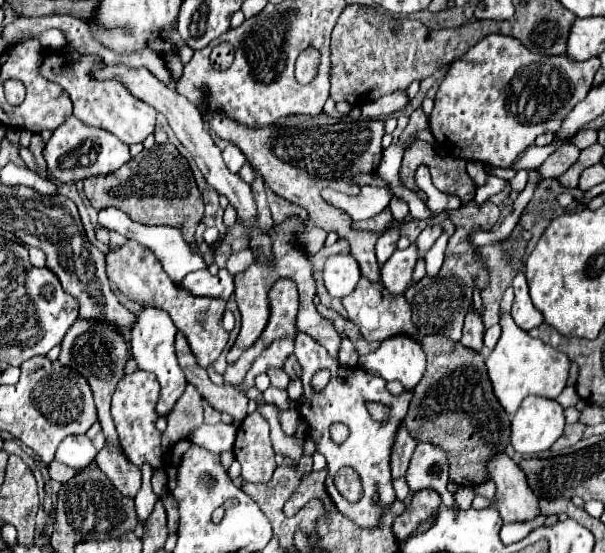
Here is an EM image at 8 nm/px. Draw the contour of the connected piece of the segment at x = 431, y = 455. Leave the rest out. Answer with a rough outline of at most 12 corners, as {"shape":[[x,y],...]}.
{"shape":[[419,443],[407,469],[411,491],[433,489],[453,507],[447,491],[447,453]]}

